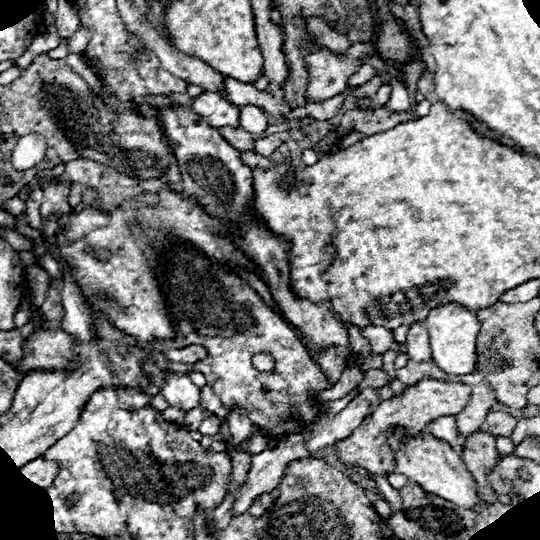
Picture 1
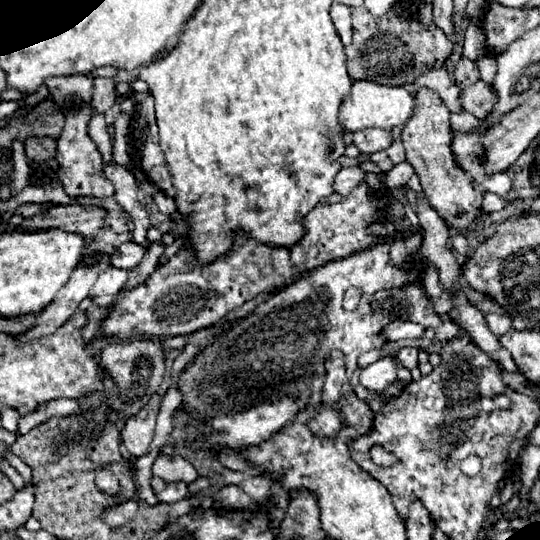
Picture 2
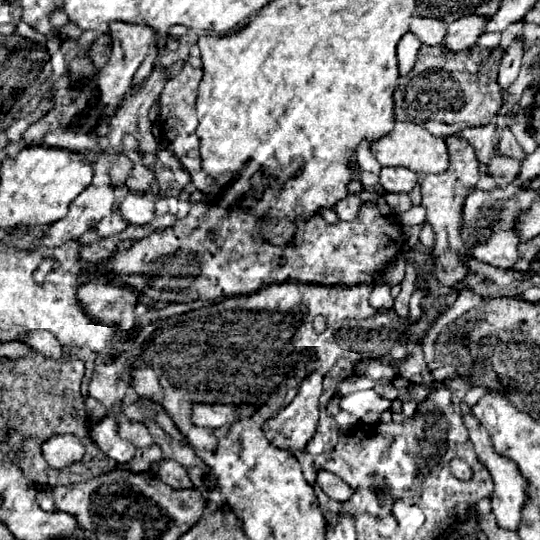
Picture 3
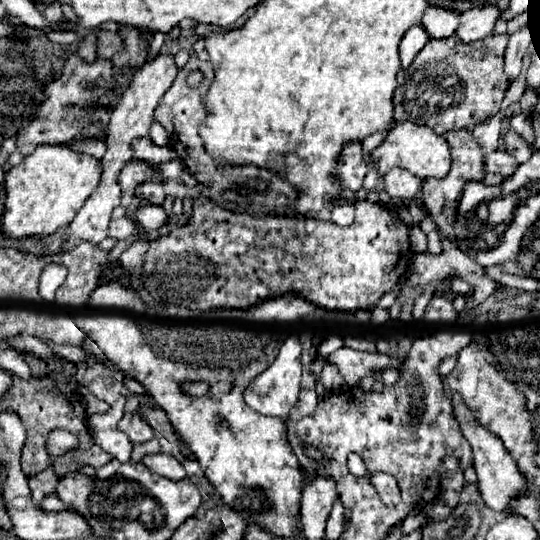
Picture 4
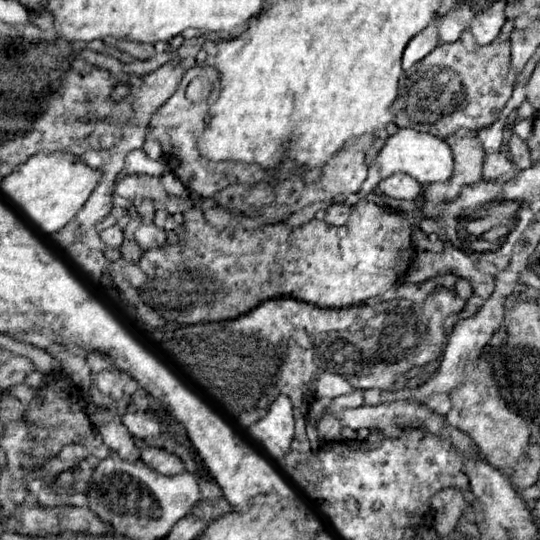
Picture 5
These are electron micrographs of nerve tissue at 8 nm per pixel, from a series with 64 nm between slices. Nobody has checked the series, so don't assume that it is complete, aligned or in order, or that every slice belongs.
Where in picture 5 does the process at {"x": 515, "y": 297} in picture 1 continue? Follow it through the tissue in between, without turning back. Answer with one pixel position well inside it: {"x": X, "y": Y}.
{"x": 421, "y": 46}

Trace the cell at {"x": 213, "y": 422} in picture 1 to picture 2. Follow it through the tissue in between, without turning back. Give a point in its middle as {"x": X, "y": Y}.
{"x": 409, "y": 357}

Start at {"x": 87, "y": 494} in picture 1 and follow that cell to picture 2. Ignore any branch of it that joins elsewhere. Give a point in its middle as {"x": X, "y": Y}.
{"x": 429, "y": 422}

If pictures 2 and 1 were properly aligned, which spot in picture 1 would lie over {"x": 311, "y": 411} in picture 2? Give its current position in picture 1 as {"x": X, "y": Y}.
{"x": 140, "y": 338}

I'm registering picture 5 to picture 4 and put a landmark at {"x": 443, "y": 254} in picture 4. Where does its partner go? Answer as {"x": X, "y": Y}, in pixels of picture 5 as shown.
{"x": 445, "y": 254}

